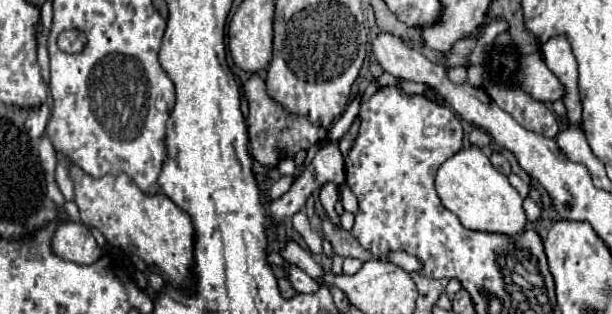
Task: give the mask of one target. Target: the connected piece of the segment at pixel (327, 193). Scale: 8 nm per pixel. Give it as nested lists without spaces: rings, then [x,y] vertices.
[[[325,183],[321,187],[321,193],[319,193],[319,199],[321,199],[321,205],[329,217],[329,221],[335,225],[335,227],[341,227],[339,223],[339,215],[335,213],[335,203],[337,203],[337,185],[335,183]]]

